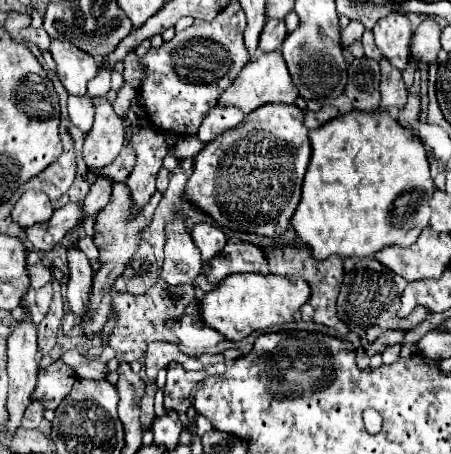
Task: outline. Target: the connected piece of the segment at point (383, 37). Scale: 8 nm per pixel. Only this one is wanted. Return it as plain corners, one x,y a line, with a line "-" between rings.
392,12
386,18
380,18
372,32
376,46
390,60
390,64
404,70
408,64
408,48
412,38
410,20
404,14

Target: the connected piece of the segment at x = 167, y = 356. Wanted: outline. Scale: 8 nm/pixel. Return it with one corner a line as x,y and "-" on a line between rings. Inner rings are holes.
152,342
148,346
148,350
146,350
146,364
144,364
146,378
150,382
156,380
156,374
162,368
166,368
170,362
178,362
186,370
202,370
200,360
198,358
192,358
192,356
186,356
184,352
178,350
178,346
166,344
166,342

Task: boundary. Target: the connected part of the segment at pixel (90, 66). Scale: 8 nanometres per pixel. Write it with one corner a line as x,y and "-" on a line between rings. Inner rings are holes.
52,42
50,54
56,62
56,74
62,86
72,96
84,96
88,80
98,72
98,62
88,52
80,52
74,44

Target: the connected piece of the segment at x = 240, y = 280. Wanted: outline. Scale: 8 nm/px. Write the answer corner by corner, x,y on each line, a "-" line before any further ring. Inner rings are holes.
232,274
226,276
214,290
204,292
198,300
200,320
226,336
228,340
242,340
254,330
266,330
276,324
292,322
294,312
306,304
310,296
308,284
300,278
284,278
284,276
260,276
260,274

